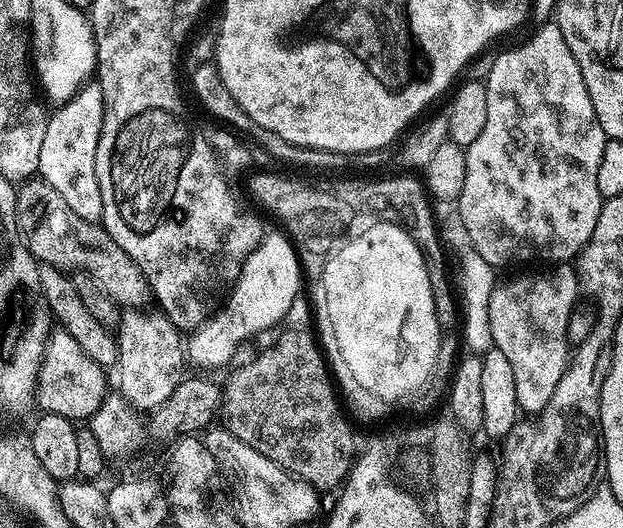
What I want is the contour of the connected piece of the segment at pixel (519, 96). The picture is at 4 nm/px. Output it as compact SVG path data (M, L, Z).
M547 21L544 27L535 31L532 39L524 41L520 47L511 47L508 51L499 51L495 56L493 69L485 80L487 85L487 107L485 126L477 141L465 148L467 152L465 163L465 189L461 189L457 200L459 219L464 232L469 237L472 247L489 261L496 269L511 267L514 263L551 263L547 265L567 265L578 260L587 242L593 237L593 229L597 229L597 217L601 217L604 197L601 189L597 189L597 169L601 166L601 153L605 153L607 134L595 116L593 101L589 101L589 89L585 89L585 77L581 77L581 65L577 65L577 57L569 53L569 45L565 45L565 37L561 37L561 29L554 21Z

